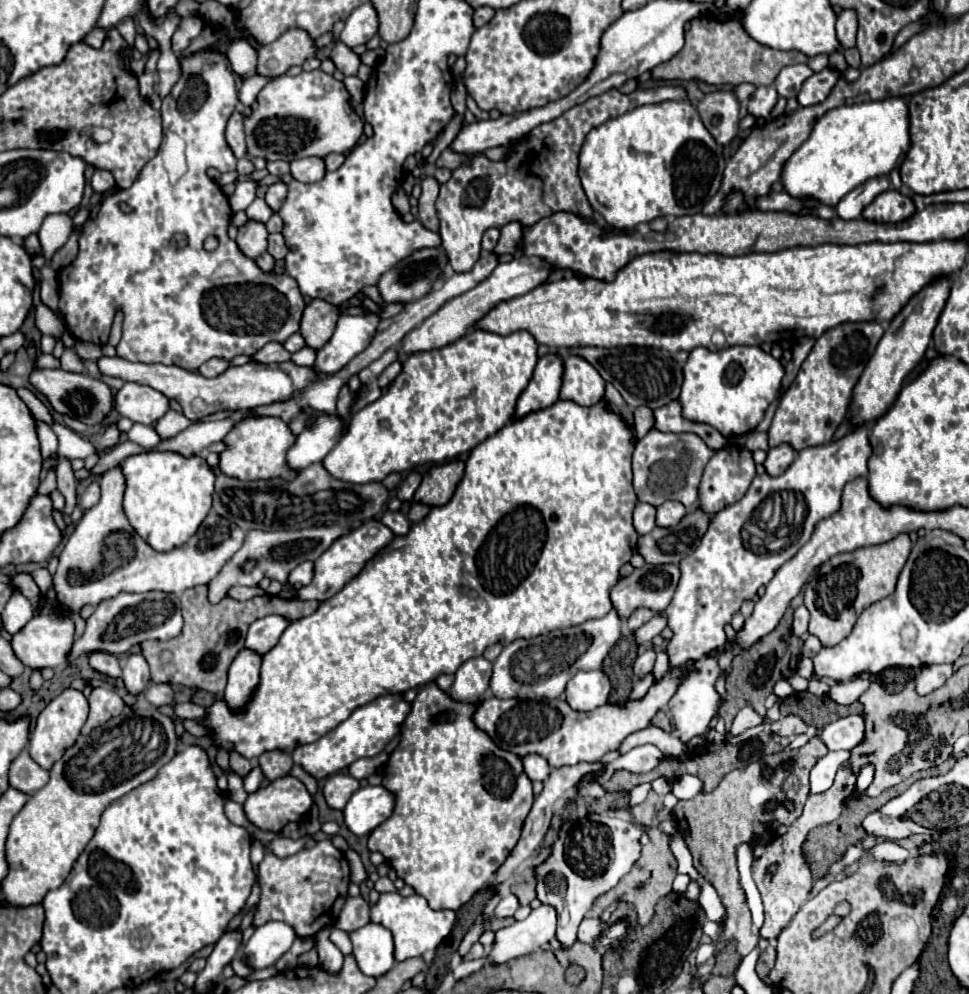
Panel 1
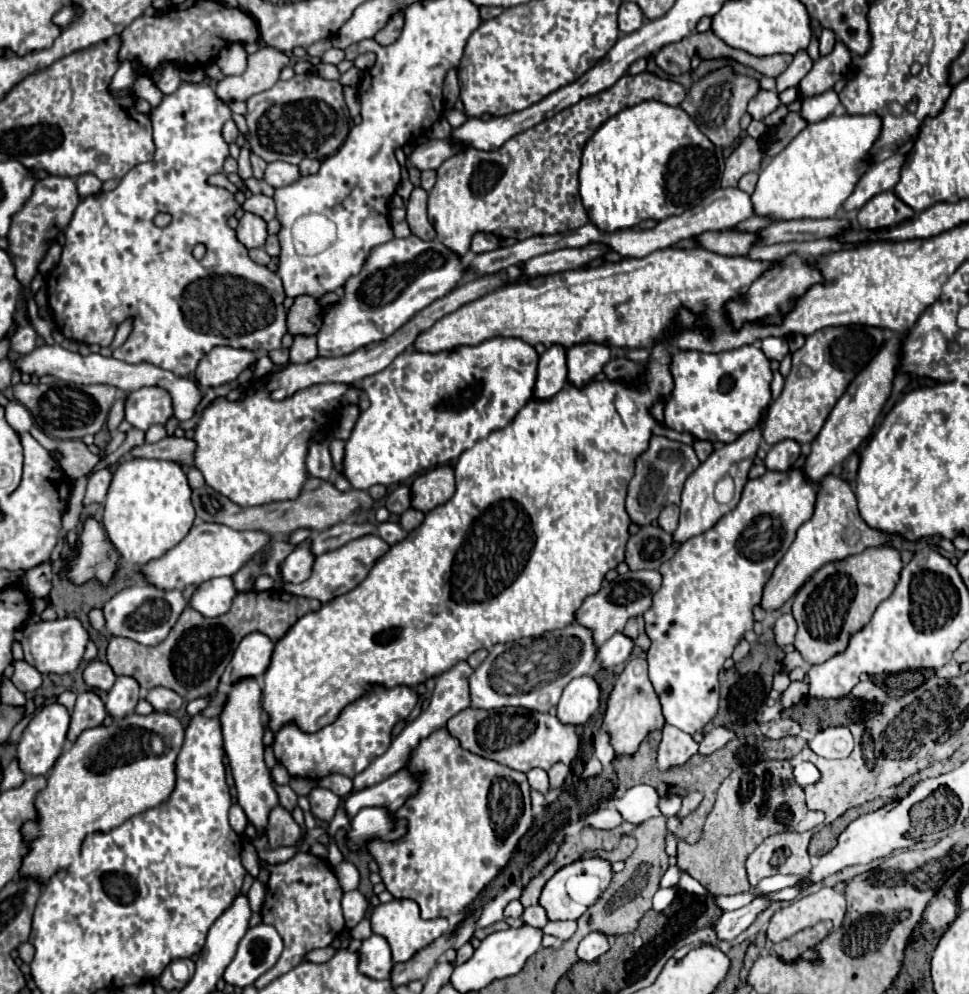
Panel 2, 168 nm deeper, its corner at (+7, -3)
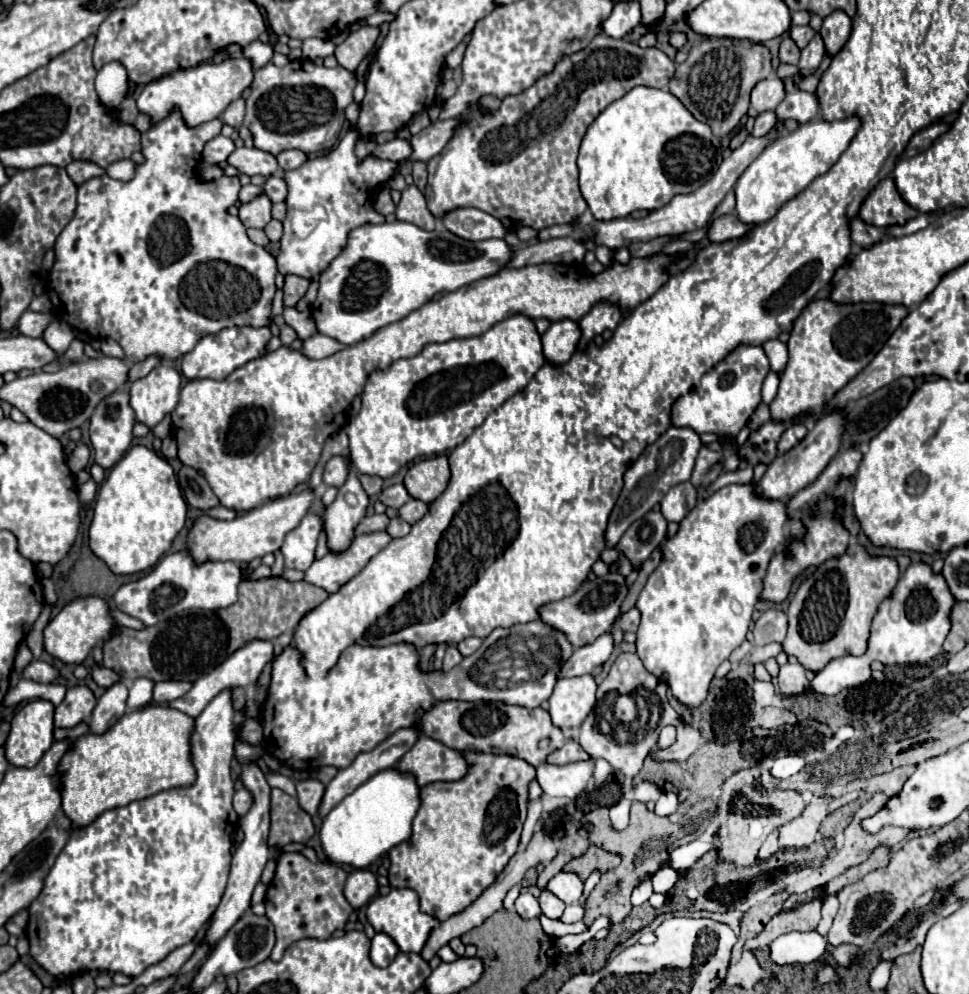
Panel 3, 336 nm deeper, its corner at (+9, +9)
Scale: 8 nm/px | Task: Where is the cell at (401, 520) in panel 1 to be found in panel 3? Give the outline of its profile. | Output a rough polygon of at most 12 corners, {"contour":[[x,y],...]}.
{"contour":[[400,517],[390,521],[386,531],[392,537],[410,533],[410,525]]}

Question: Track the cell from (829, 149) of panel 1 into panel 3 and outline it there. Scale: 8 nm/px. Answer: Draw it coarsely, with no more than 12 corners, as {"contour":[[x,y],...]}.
{"contour":[[858,117],[778,137],[734,185],[746,225],[772,219],[824,175]]}

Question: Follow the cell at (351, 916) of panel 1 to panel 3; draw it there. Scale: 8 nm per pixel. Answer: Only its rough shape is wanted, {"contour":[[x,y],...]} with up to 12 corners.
{"contour":[[372,871],[348,875],[344,895],[354,909],[368,905],[378,891]]}

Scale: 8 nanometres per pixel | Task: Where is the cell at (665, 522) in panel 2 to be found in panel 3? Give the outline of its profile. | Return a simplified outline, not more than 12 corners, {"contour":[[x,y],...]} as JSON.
{"contour":[[690,481],[672,487],[660,503],[666,521],[680,523],[698,503]]}

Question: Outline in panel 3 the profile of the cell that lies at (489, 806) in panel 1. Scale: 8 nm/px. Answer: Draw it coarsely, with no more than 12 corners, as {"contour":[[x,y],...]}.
{"contour":[[472,757],[422,787],[390,885],[438,921],[508,865],[536,769]]}

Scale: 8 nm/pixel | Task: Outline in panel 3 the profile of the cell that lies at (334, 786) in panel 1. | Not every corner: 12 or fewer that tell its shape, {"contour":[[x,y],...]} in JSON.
{"contour":[[318,779],[296,781],[298,805],[316,815],[324,785]]}

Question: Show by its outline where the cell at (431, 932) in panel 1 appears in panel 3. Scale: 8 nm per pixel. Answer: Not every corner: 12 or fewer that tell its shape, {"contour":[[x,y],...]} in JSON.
{"contour":[[392,889],[366,907],[374,931],[402,953],[420,953],[434,917],[412,889]]}

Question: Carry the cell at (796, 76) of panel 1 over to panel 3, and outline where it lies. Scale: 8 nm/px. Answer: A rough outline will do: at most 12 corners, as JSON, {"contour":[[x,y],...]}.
{"contour":[[810,25],[792,27],[790,37],[804,49],[814,35]]}

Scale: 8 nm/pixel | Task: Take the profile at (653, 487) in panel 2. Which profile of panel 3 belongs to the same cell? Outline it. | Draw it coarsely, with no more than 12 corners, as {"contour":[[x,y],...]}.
{"contour":[[670,427],[634,461],[604,533],[616,547],[690,479],[700,435]]}

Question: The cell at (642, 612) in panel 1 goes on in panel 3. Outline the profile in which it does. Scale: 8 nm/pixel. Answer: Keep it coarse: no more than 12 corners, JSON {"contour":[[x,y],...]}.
{"contour":[[632,607],[622,615],[618,625],[622,631],[636,633],[640,611]]}

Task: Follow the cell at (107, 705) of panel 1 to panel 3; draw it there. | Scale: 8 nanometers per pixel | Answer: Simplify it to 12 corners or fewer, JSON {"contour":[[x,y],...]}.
{"contour":[[84,685],[68,687],[54,725],[74,727],[90,717],[96,699]]}

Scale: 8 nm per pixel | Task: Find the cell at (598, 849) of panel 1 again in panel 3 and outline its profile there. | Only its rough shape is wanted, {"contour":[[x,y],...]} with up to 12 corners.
{"contour":[[560,871],[546,889],[566,905],[580,899],[584,883]]}

